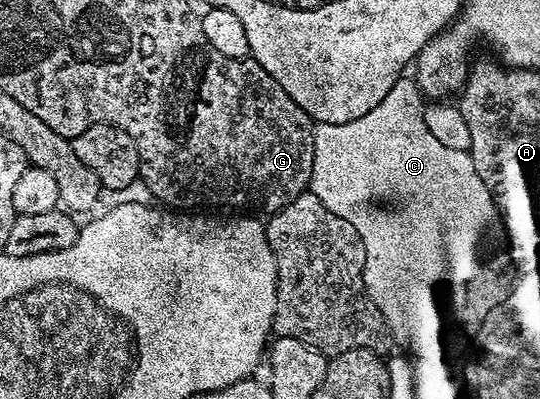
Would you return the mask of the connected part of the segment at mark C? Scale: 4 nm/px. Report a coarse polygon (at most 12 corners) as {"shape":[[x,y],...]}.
{"shape":[[402,75],[318,124],[309,189],[355,227],[392,340],[441,361],[511,288],[469,152]]}

